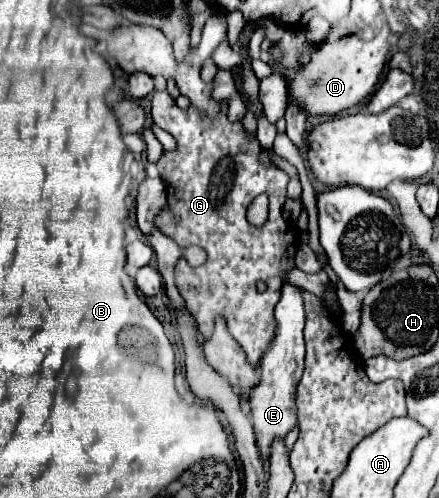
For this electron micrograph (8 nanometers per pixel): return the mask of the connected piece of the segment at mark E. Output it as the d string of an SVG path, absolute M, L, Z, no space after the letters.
M285 284L281 290L281 300L275 306L277 318L277 332L273 338L271 348L261 358L261 382L251 390L251 422L257 436L257 448L261 454L263 464L269 464L269 450L273 440L285 438L297 426L297 404L295 404L295 390L303 374L303 358L305 358L305 342L303 342L303 326L305 326L305 310L299 288Z

